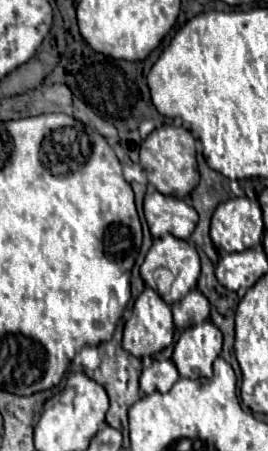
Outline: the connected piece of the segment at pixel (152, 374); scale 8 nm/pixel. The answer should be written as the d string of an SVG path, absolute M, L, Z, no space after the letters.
M151 356L152 364L141 373L141 392L153 394L153 392L169 392L171 386L179 380L179 372L175 368L172 359L156 359Z

